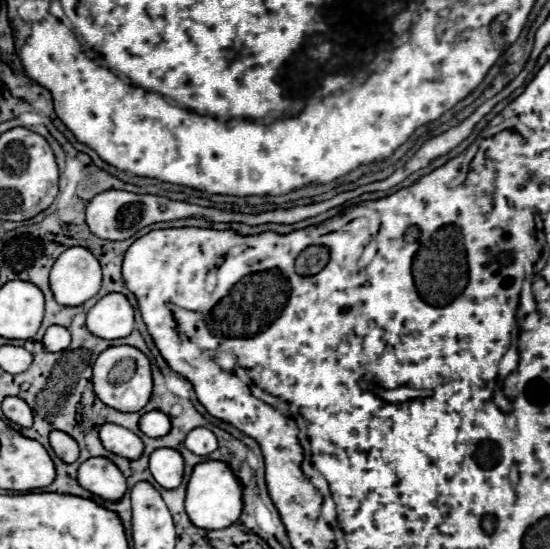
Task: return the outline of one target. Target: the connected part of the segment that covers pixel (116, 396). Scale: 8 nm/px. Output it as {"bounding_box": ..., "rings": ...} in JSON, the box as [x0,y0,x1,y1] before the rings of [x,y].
{"bounding_box":[92,345,152,413],"rings":[[[130,345],[108,347],[106,351],[100,353],[100,357],[92,367],[92,385],[94,385],[94,393],[100,397],[104,405],[122,413],[142,411],[142,407],[148,403],[152,395],[150,361],[142,351]]]}

